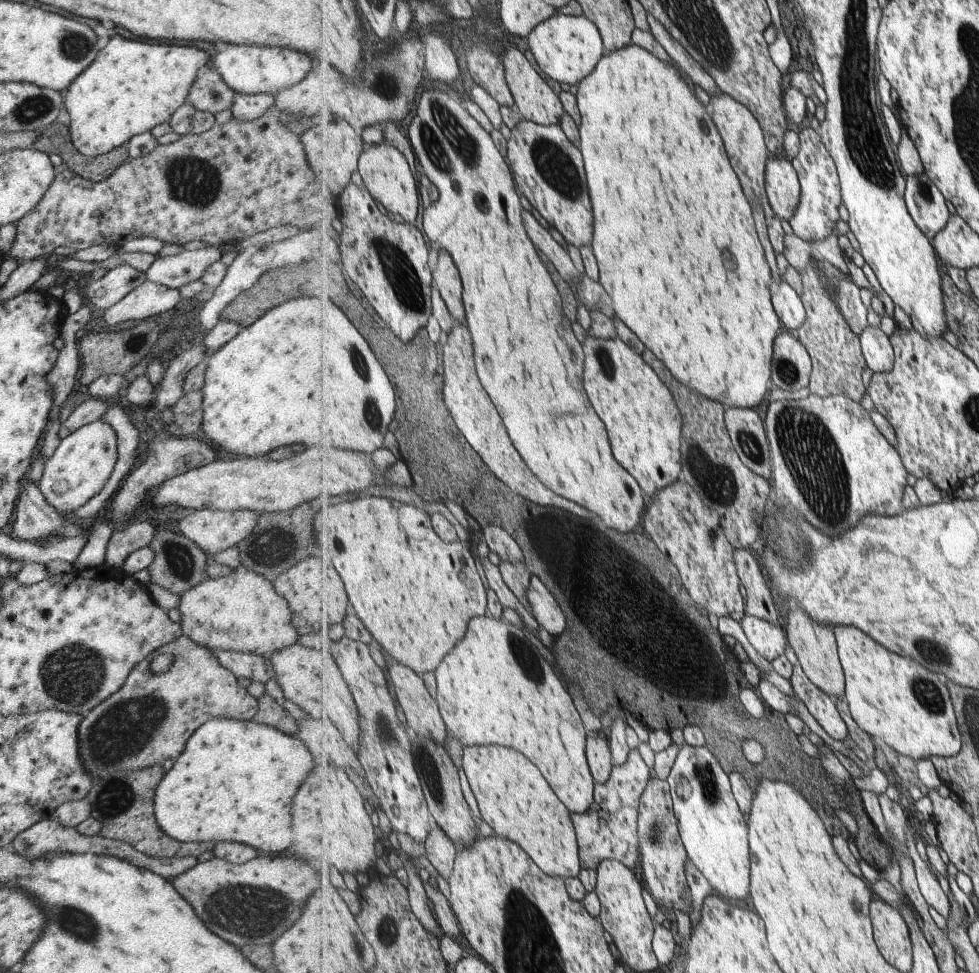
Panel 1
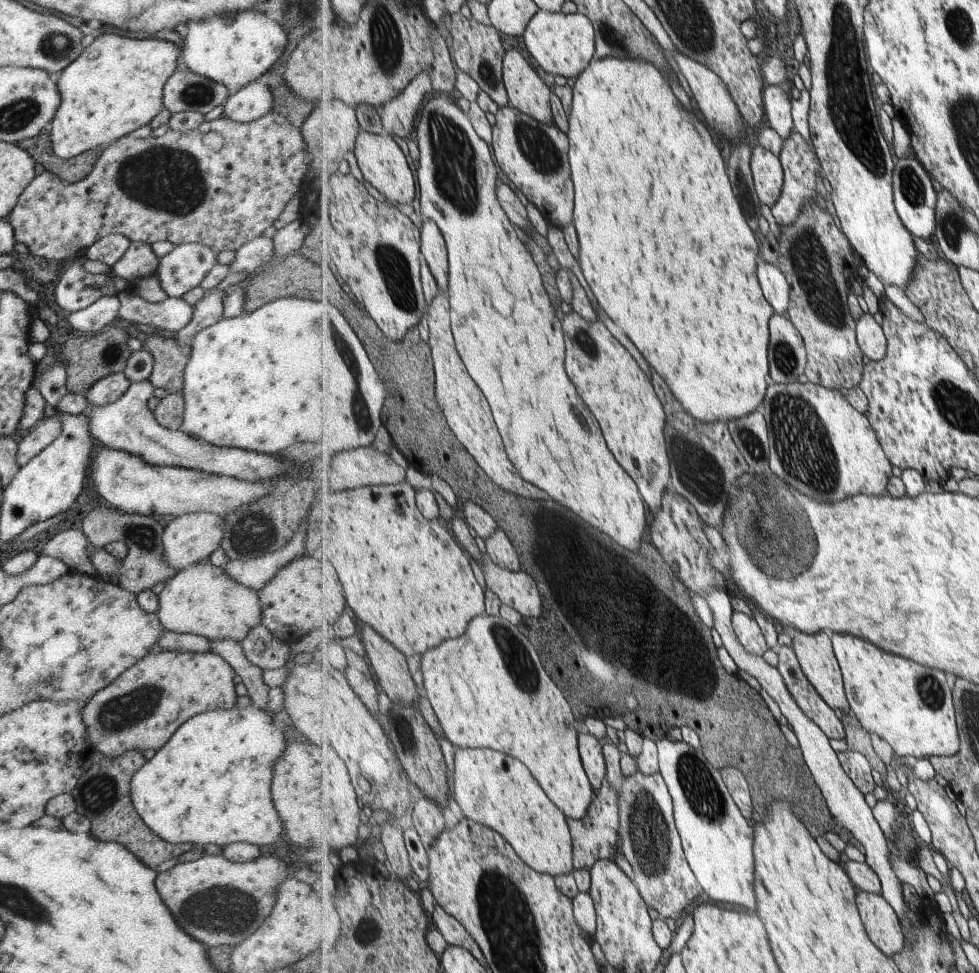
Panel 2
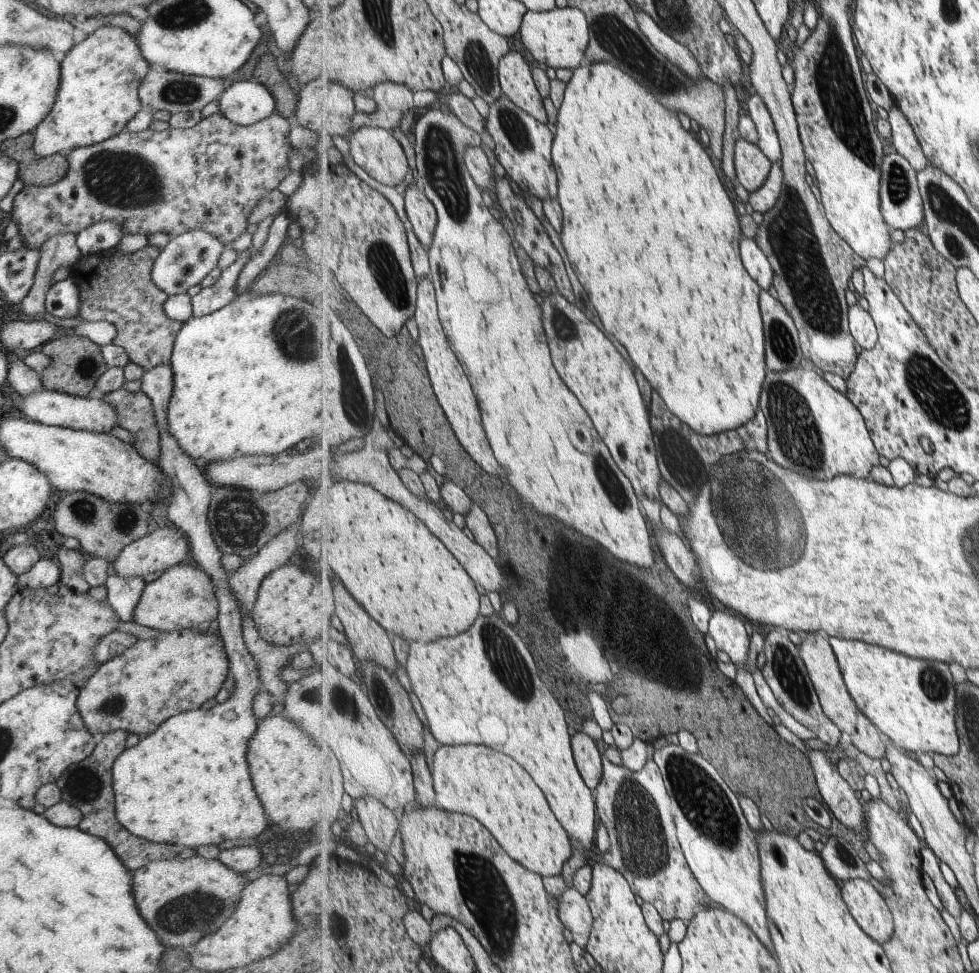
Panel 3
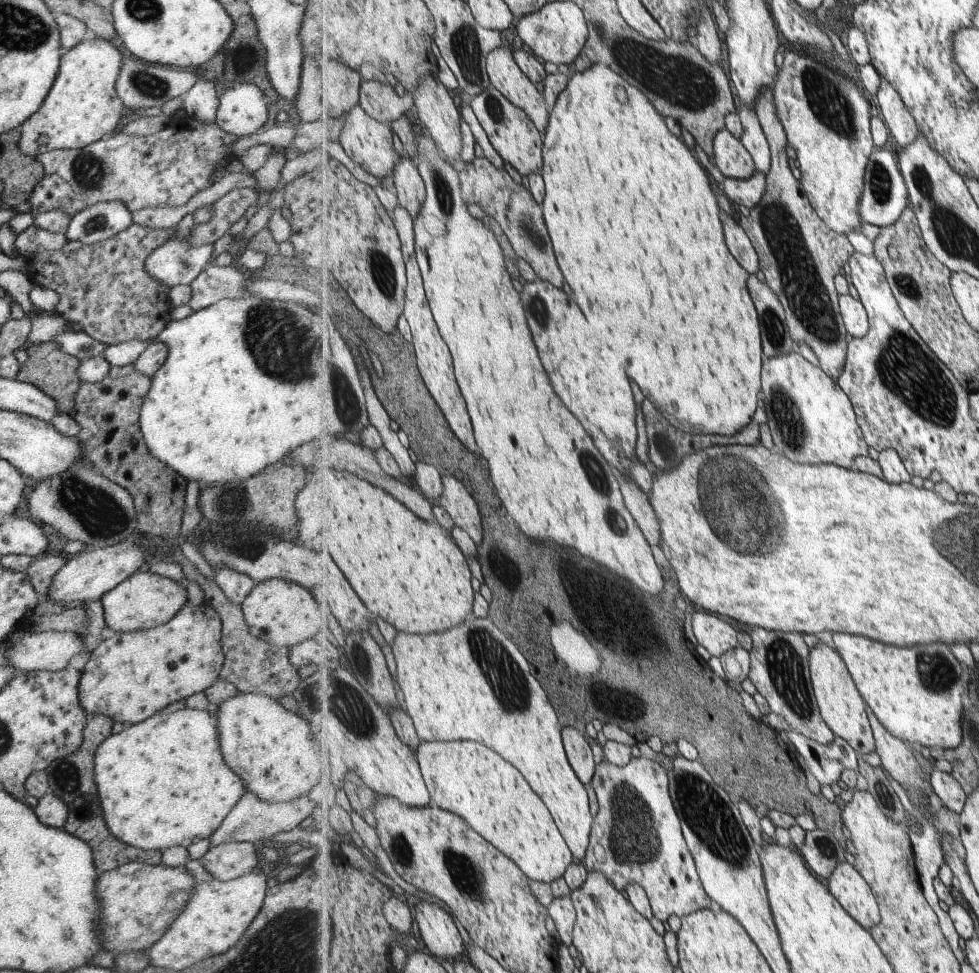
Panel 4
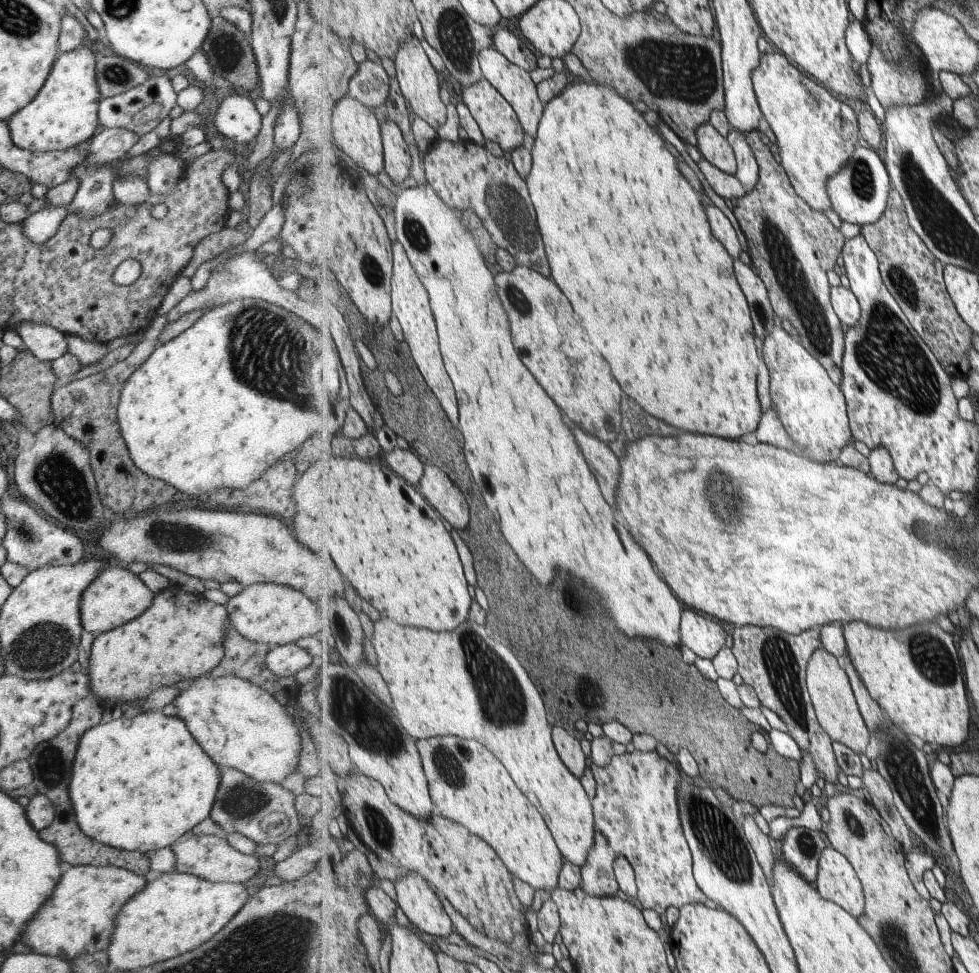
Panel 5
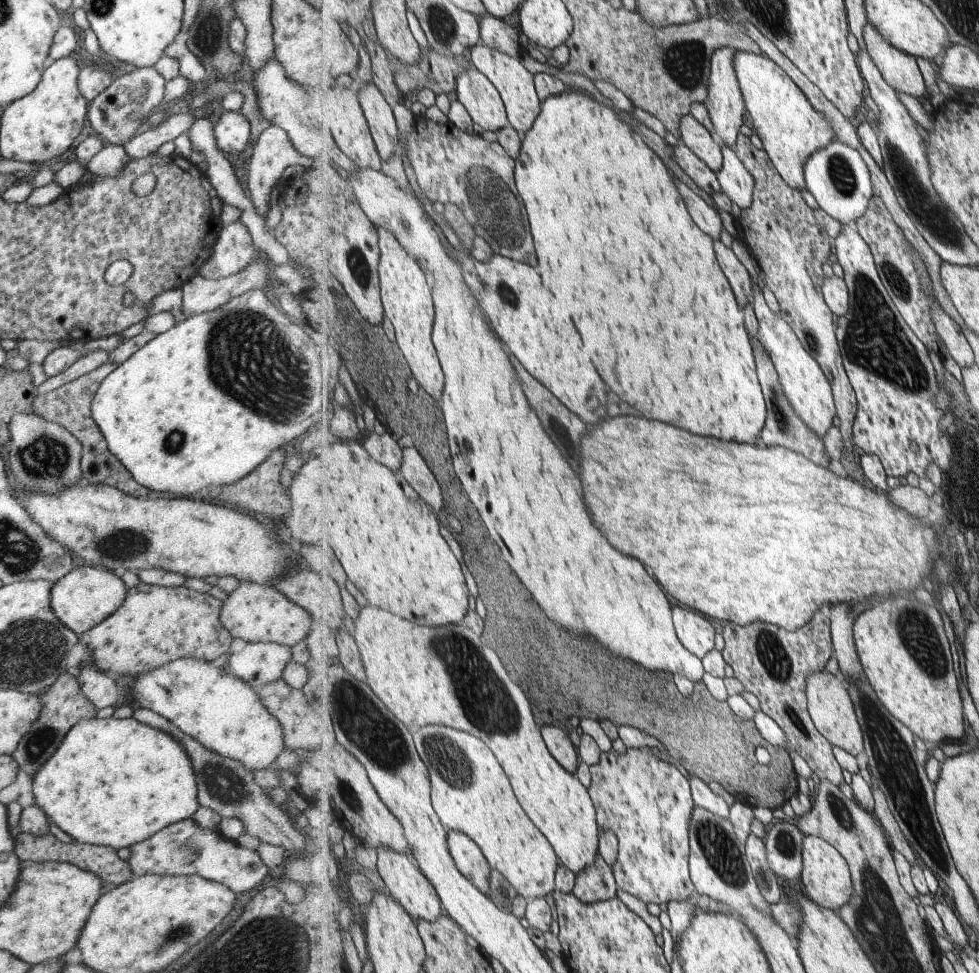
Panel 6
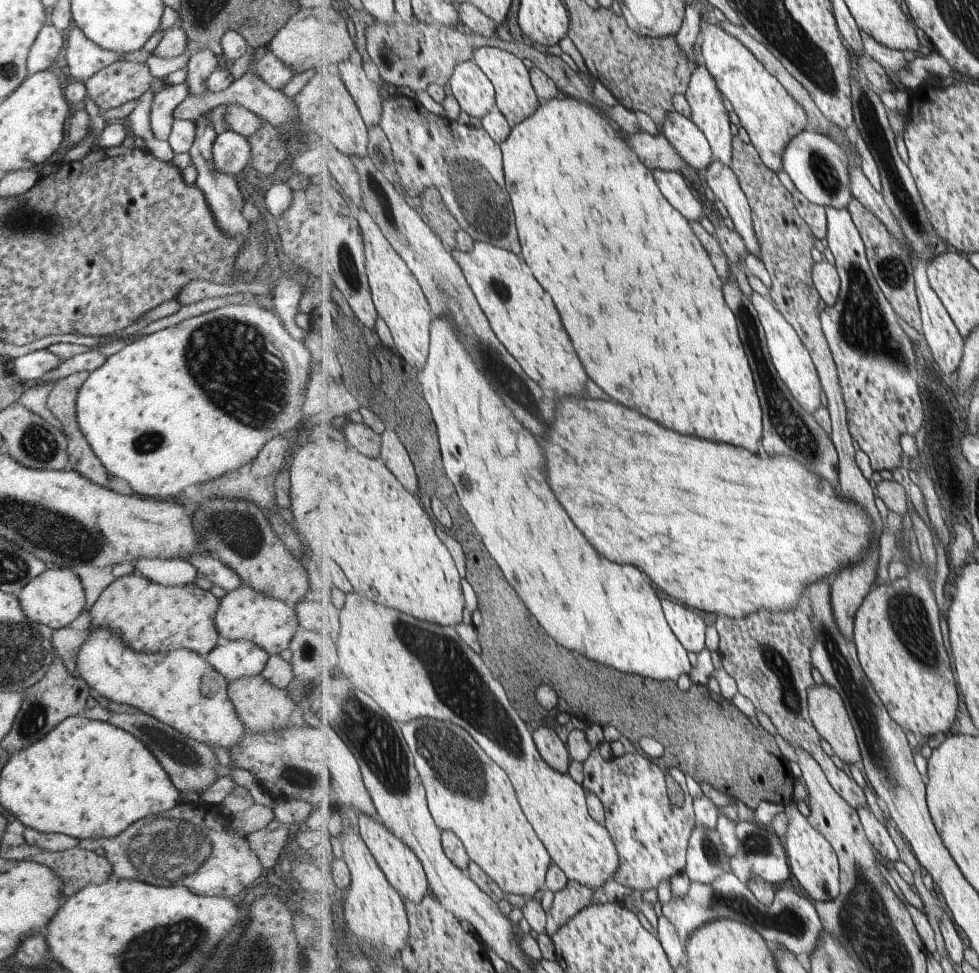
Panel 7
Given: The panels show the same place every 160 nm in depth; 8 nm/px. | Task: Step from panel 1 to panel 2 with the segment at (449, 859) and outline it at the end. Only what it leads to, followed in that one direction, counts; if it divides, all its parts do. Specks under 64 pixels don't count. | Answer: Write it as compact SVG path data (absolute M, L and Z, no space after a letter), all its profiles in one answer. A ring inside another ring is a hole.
M420 794L419 798L414 802L413 809L414 829L419 835L423 846L427 848L431 844L435 844L439 840L439 836L447 828L443 808L435 800L431 800L429 796Z

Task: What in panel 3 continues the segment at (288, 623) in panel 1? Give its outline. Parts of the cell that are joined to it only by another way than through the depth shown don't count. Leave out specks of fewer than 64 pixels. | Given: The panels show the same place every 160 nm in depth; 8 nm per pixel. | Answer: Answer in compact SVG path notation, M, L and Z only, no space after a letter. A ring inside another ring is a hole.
M187 562L173 565L160 576L145 584L134 611L134 622L163 633L182 631L193 627L206 627L218 615L218 600L212 578L201 568Z

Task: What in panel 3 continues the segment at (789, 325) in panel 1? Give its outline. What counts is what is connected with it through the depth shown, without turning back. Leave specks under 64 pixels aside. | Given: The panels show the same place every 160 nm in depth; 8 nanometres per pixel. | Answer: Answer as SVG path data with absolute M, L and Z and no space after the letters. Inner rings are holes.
M743 236L741 241L741 254L743 262L751 276L762 286L762 290L771 290L776 277L773 265L757 241L749 240Z

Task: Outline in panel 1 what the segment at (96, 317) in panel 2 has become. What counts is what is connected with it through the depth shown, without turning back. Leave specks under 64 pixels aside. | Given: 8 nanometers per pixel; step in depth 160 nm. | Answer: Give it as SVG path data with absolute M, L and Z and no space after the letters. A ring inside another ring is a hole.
M143 281L117 304L106 308L102 318L107 326L129 320L144 320L167 312L179 302L179 291L151 281Z

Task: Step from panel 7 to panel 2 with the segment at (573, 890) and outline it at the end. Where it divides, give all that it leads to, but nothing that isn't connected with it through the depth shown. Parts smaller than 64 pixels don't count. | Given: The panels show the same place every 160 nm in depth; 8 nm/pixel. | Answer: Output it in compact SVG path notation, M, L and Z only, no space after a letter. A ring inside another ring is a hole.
M613 742L603 745L606 759L606 783L619 792L619 848L629 861L633 880L649 907L657 911L662 918L677 920L683 912L689 913L697 905L696 901L704 893L694 871L691 870L681 836L677 834L673 818L673 800L669 788L659 772L645 775L641 772L627 776L621 772L621 755ZM677 870L677 876L675 876Z

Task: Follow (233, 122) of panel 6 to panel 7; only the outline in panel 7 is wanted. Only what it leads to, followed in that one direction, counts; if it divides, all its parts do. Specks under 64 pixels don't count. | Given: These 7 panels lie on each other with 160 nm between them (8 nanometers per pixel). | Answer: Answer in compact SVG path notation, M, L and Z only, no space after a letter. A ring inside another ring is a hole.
M227 129L215 135L211 152L216 169L233 178L243 170L251 156L248 140Z

